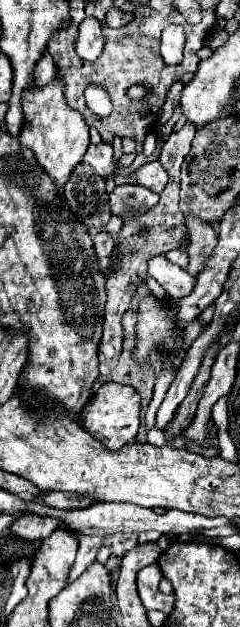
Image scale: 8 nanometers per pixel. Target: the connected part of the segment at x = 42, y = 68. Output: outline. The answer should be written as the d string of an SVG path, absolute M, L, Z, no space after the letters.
M45 53L43 59L35 67L35 85L45 87L47 83L51 83L51 79L55 79L55 75L57 75L55 61L53 61L53 57L49 53Z

